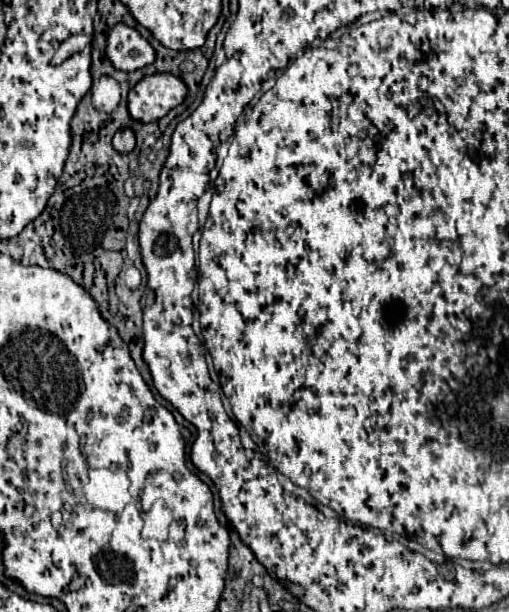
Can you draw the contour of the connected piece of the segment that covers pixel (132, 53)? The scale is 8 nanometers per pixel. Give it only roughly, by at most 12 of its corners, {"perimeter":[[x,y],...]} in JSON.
{"perimeter":[[117,23],[107,57],[121,71],[155,61],[155,49],[133,27]]}

